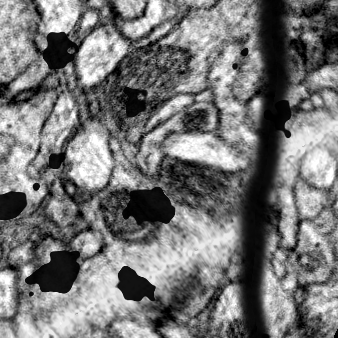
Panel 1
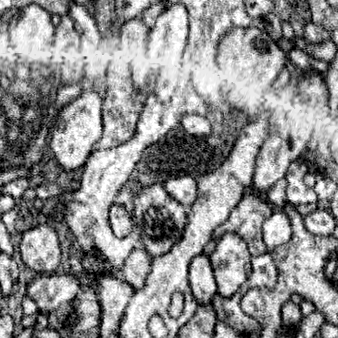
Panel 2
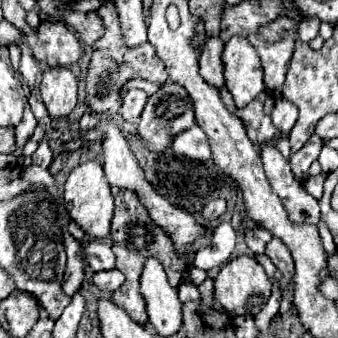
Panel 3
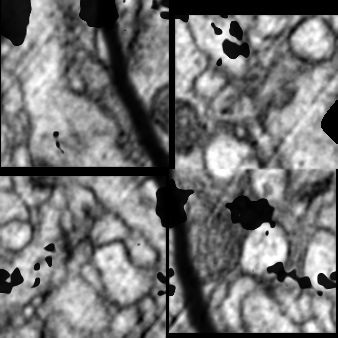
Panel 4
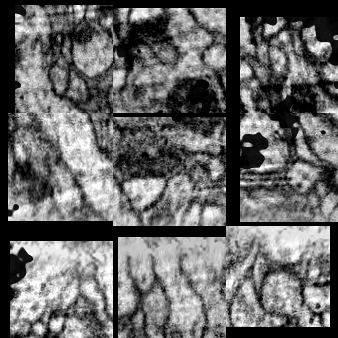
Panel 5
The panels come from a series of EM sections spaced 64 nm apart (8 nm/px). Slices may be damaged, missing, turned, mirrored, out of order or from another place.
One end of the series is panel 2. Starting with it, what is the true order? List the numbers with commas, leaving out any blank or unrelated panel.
2, 3, 5, 4, 1

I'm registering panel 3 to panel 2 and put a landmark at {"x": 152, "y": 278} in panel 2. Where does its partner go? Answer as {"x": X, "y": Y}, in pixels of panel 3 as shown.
{"x": 166, "y": 56}

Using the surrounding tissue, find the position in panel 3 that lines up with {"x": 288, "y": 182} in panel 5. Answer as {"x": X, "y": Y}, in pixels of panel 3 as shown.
{"x": 69, "y": 153}

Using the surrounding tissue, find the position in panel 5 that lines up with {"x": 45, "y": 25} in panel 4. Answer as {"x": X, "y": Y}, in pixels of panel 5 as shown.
{"x": 29, "y": 33}

